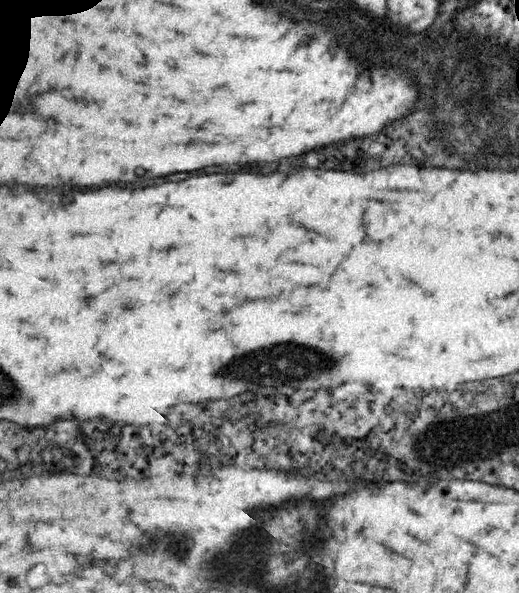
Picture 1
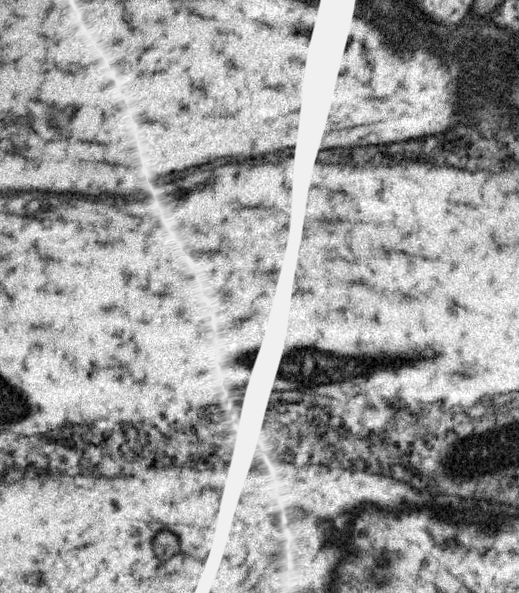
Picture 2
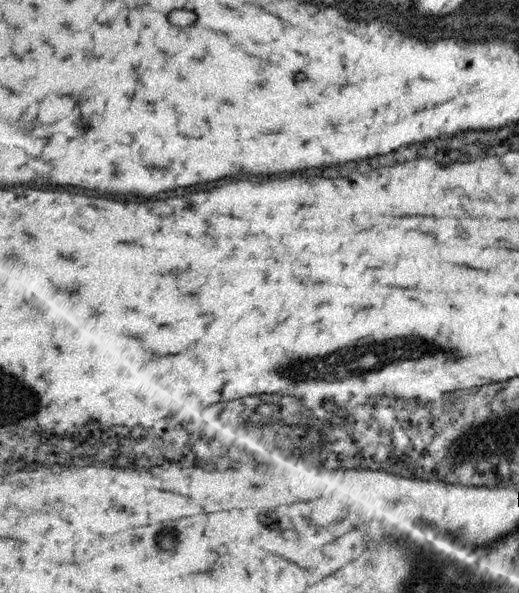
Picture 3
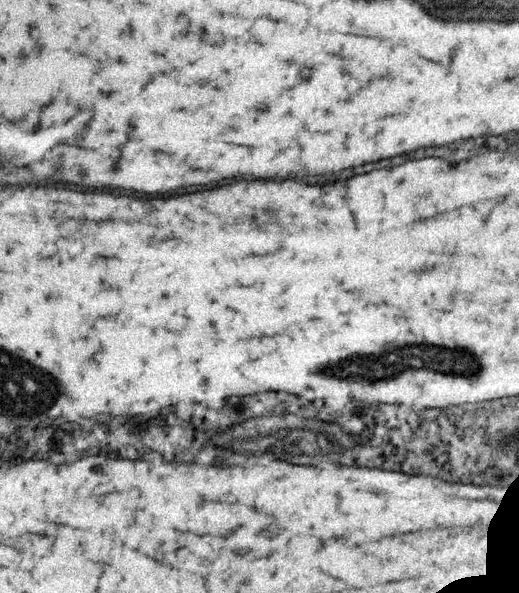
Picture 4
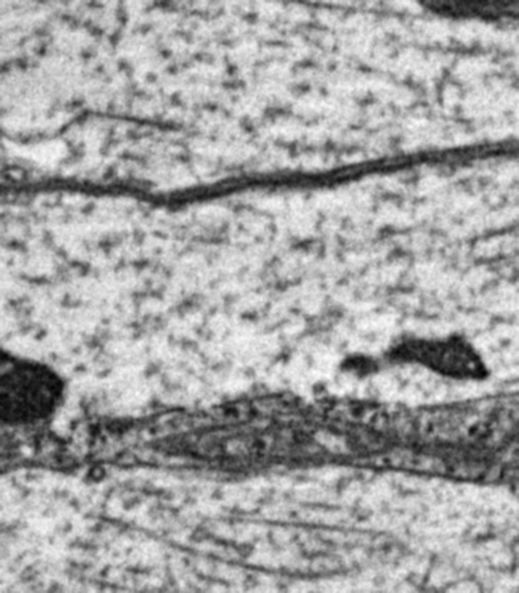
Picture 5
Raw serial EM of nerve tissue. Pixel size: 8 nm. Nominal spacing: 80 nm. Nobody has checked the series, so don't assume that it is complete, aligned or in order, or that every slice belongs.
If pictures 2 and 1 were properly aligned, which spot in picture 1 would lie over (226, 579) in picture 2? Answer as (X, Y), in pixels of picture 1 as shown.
(232, 588)

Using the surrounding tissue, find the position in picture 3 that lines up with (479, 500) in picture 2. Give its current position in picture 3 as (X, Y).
(472, 493)

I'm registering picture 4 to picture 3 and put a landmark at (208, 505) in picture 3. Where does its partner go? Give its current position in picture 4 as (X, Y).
(204, 505)

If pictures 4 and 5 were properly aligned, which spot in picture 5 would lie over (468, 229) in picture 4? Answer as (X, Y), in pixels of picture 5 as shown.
(472, 230)

